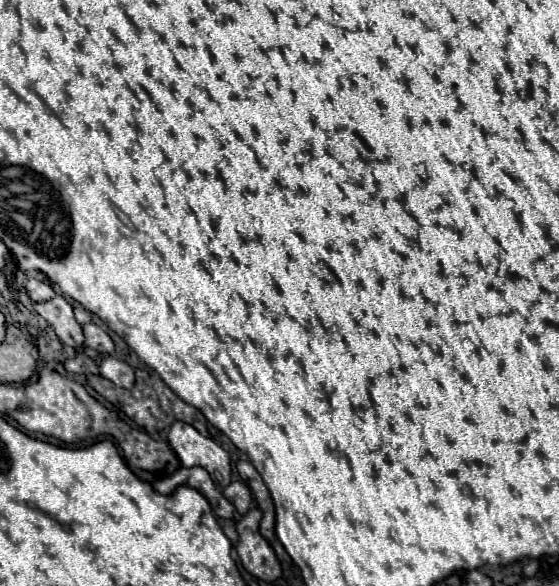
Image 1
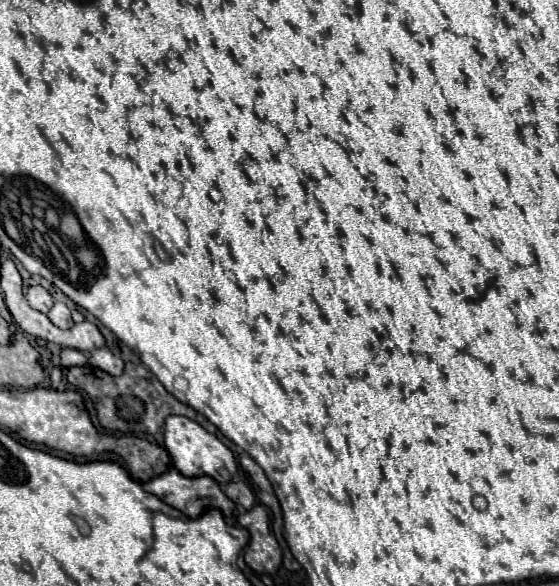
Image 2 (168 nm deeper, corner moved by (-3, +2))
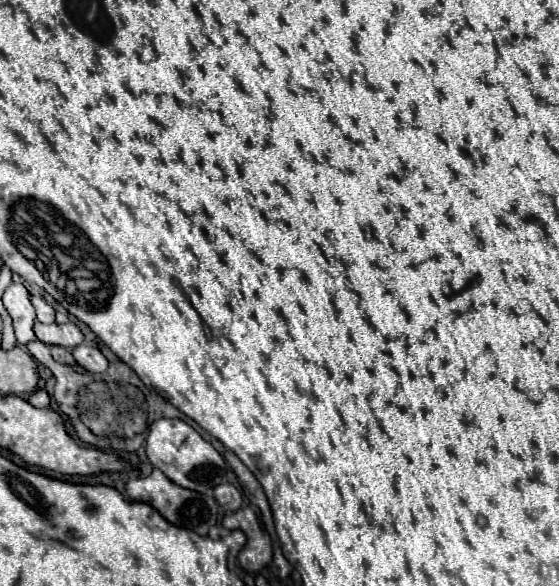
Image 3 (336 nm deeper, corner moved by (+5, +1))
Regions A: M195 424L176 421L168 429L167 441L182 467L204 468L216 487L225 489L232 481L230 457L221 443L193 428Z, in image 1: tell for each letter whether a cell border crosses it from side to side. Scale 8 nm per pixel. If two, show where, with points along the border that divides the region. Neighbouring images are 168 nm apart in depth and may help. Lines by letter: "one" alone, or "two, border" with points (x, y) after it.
A: one

